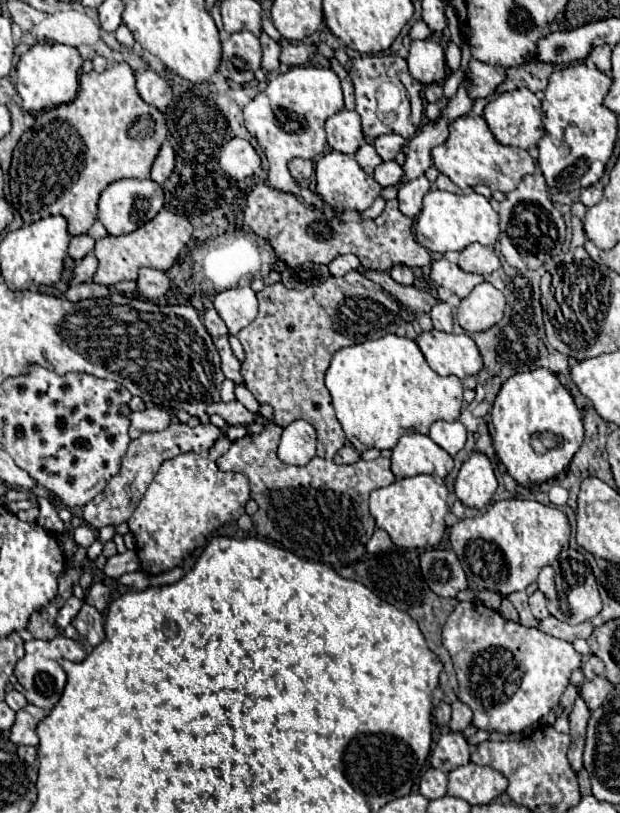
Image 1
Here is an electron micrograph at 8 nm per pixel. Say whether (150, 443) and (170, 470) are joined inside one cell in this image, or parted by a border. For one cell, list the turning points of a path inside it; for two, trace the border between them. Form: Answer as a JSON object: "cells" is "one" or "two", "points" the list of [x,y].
{"cells":"two","points":[[142,498],[147,487],[153,482],[157,471],[165,461],[183,453],[195,452],[204,456],[207,455]]}

